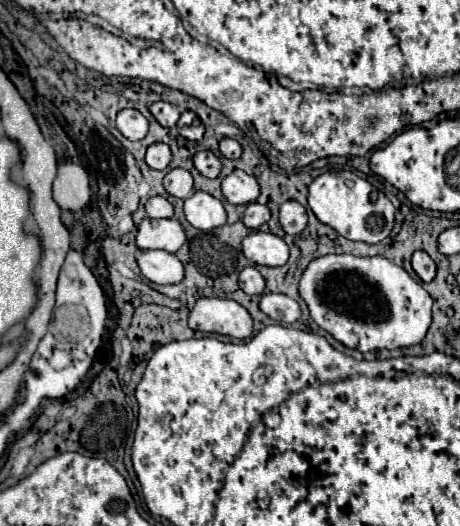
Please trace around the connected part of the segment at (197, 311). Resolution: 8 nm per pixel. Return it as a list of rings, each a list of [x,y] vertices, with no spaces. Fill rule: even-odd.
[[[203,297],[189,313],[189,327],[195,331],[247,339],[253,333],[253,319],[249,311],[233,299]]]

